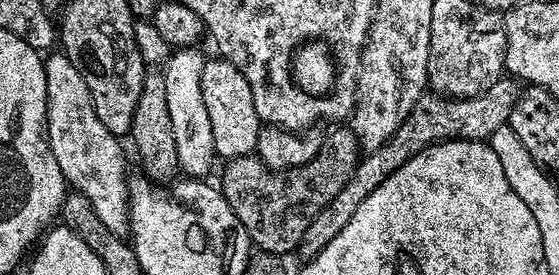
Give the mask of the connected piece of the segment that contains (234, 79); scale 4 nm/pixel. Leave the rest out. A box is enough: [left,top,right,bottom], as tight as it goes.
[203,55,263,158]

